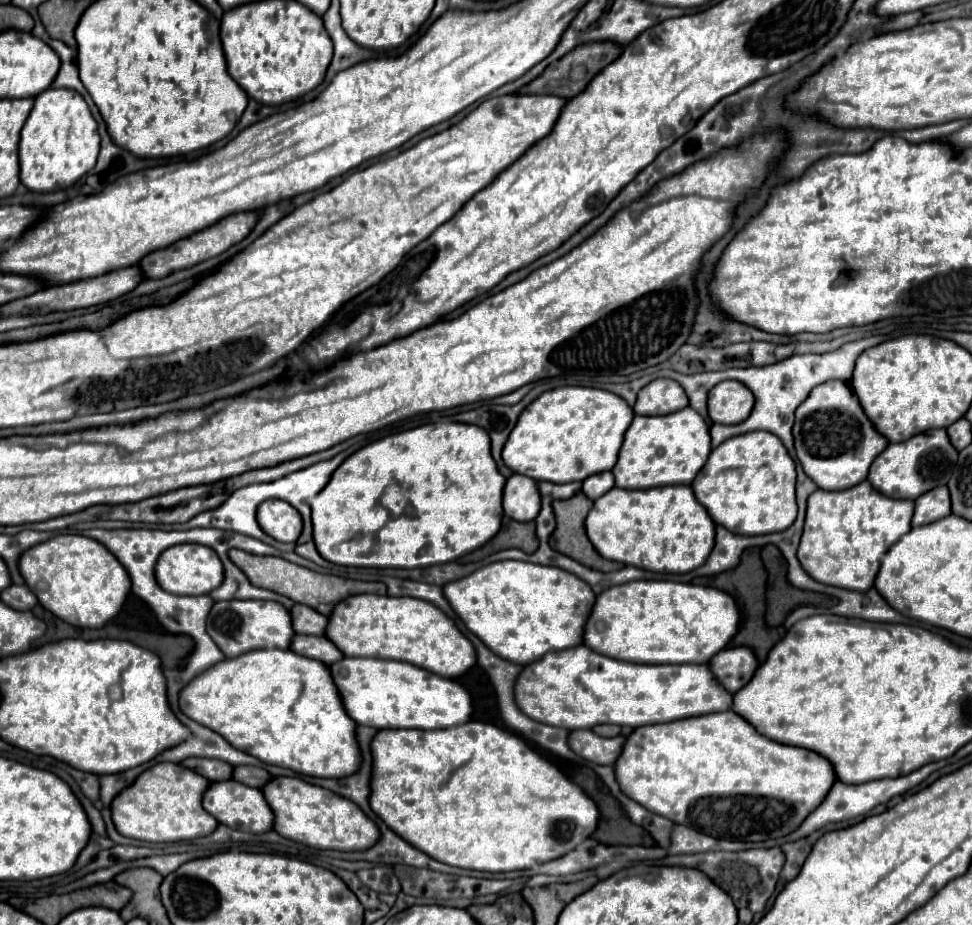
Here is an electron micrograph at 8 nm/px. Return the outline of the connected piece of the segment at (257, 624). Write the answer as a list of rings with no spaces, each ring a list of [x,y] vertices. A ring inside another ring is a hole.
[[[220,601],[208,615],[208,635],[226,657],[238,657],[254,649],[288,649],[294,635],[288,609],[272,601]]]

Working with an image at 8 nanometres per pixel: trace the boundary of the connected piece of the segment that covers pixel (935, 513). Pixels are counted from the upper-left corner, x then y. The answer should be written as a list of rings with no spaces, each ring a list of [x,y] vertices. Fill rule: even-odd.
[[[946,487],[932,489],[932,493],[924,493],[924,497],[916,499],[914,507],[914,517],[912,517],[912,527],[928,525],[938,521],[940,517],[950,515],[950,495]]]

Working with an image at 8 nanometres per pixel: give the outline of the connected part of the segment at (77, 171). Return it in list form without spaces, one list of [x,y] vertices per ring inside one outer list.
[[[50,87],[36,97],[34,109],[20,133],[20,181],[32,191],[70,187],[96,165],[98,151],[98,125],[84,97],[72,89]]]

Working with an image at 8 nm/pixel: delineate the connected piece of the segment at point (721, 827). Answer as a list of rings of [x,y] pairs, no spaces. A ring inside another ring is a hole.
[[[722,711],[722,713],[710,713],[710,715],[700,715],[700,717],[688,717],[688,719],[680,719],[680,721],[672,721],[672,723],[660,723],[660,725],[644,725],[644,727],[636,727],[624,741],[622,753],[614,763],[614,773],[618,779],[620,789],[632,797],[636,803],[640,803],[642,807],[648,807],[650,811],[668,817],[670,821],[678,823],[678,825],[686,825],[692,827],[704,835],[710,835],[714,839],[730,839],[730,841],[766,841],[766,839],[776,839],[776,837],[784,837],[788,833],[792,833],[792,829],[796,829],[804,817],[808,817],[810,809],[816,809],[816,805],[820,805],[820,801],[824,799],[824,793],[828,793],[828,785],[832,785],[832,781],[836,781],[834,777],[834,769],[830,765],[828,759],[824,759],[822,755],[804,749],[804,747],[792,747],[792,745],[782,745],[776,743],[768,737],[762,737],[760,733],[756,733],[756,729],[746,723],[740,715],[732,713],[732,711]]]

